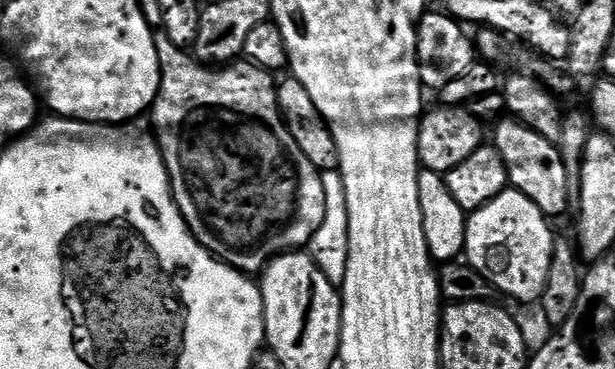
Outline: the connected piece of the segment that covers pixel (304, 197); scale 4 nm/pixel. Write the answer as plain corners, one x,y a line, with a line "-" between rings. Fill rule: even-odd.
163,32
154,33
154,44
160,65
160,90
156,94
156,101
153,102
150,111
153,126
151,129
154,131
156,146
160,150
162,160
166,164
174,200
190,232
198,240
198,244
205,246
211,254
216,255
227,266
233,266
235,270
241,270
249,276
259,275
273,258
279,258
281,254
296,252
307,247
314,232
322,228
322,216
326,216
326,192
322,192
321,171
316,170
314,164
306,160
306,156
302,156
302,148
294,144
294,136
290,136
284,117
280,115
280,105
276,99
277,79
272,79
275,77
267,70
254,68
247,60
240,60
235,64
225,65
223,68
209,68
197,62
188,50
180,50
174,44
170,44
170,40

